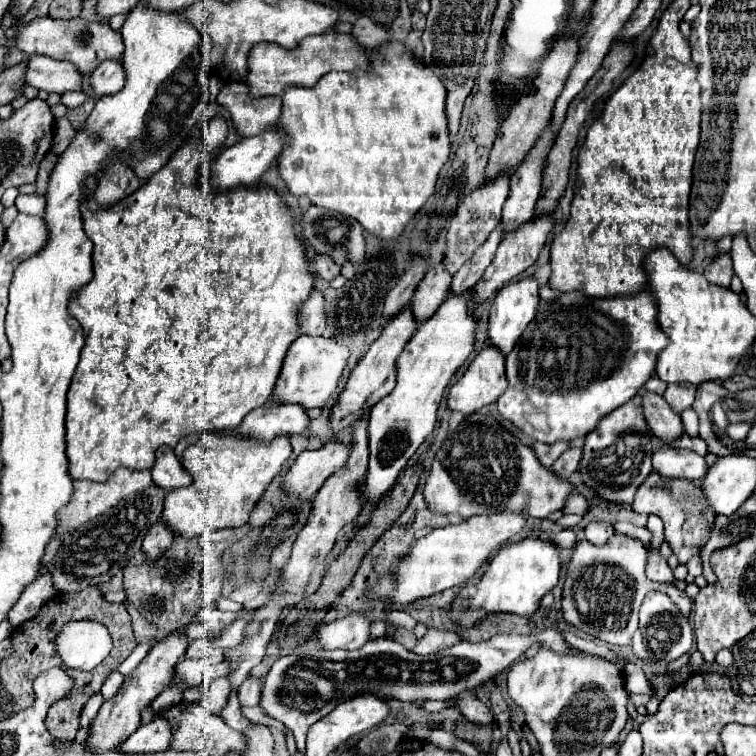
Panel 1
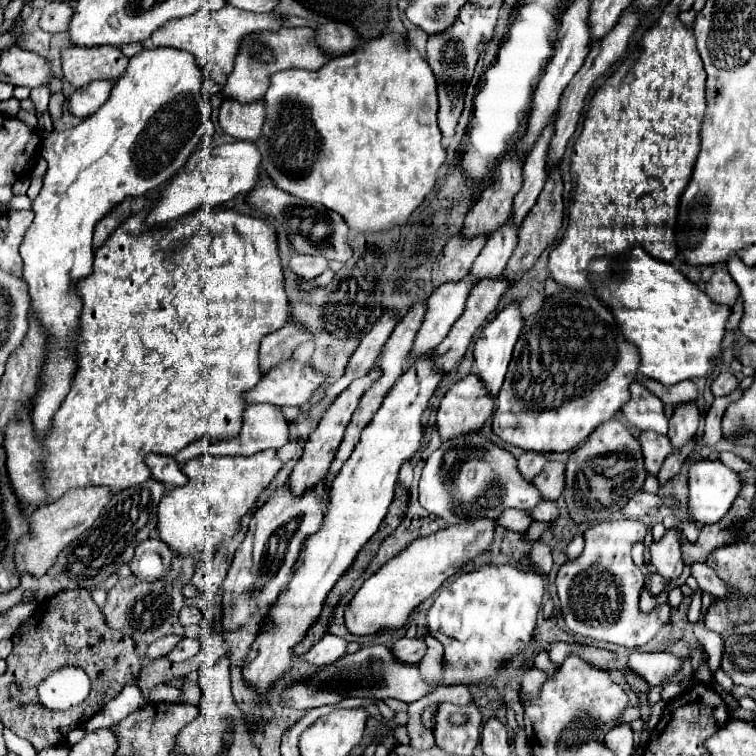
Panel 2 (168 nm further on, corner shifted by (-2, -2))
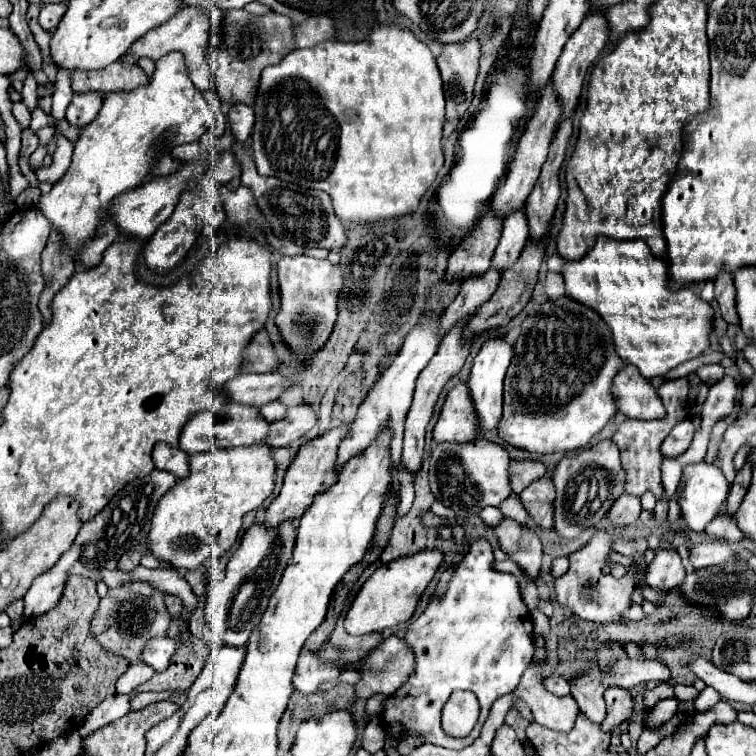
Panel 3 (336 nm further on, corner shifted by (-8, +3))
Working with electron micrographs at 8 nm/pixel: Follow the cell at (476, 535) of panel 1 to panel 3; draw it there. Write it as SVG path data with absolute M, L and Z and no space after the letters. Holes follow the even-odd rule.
M419 550L415 554L407 554L401 558L395 558L381 568L375 570L375 574L361 586L359 594L355 596L347 616L345 616L345 630L349 634L369 634L369 632L379 632L403 622L409 622L413 616L417 602L433 576L437 574L439 566L443 562L443 552L441 550Z

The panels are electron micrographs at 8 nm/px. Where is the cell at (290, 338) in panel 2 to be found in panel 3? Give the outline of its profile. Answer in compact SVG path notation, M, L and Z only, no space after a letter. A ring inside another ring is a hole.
M265 330L257 332L249 348L245 350L245 372L273 372L279 370L279 366L281 362L277 360L275 346L269 340L269 334Z

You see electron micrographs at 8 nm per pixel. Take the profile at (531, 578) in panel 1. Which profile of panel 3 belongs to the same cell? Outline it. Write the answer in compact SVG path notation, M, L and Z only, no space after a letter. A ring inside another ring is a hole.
M483 538L475 540L471 544L469 552L465 554L465 558L461 560L461 564L455 568L453 578L451 578L449 588L443 594L443 598L437 598L435 594L431 594L431 600L429 600L429 606L425 608L425 612L415 622L409 624L405 642L415 650L417 666L415 666L413 676L405 682L405 686L401 686L393 696L389 696L383 706L381 720L389 726L389 734L397 734L403 730L417 730L425 736L425 742L429 742L429 744L437 744L437 746L453 748L453 750L467 748L479 738L481 726L487 720L491 704L499 696L513 692L515 686L519 684L521 674L525 672L525 668L529 666L529 662L533 660L533 654L535 654L533 620L531 620L527 606L523 604L517 580L507 572L495 570L493 560L495 558L493 558L491 544ZM455 690L469 690L469 692L477 694L479 704L481 704L479 722L473 728L473 732L465 738L447 736L441 728L441 708L443 708L445 700L451 696L451 692L455 692Z

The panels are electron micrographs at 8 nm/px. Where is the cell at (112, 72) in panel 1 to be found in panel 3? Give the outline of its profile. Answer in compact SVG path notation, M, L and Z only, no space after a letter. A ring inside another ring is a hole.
M101 92L73 94L73 100L67 108L67 122L83 128L85 124L89 124L97 116L97 112L101 110L101 104L103 104Z

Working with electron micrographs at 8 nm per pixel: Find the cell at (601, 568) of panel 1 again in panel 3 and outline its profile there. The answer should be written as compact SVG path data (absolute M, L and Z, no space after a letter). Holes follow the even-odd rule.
M597 530L589 544L585 544L581 550L569 554L569 570L555 580L555 594L557 600L569 608L573 614L577 614L583 620L609 624L609 622L621 622L623 614L631 608L633 592L635 592L635 570L629 568L623 578L613 578L611 574L603 574L603 566L609 562L609 556L613 552L613 534L615 530Z

